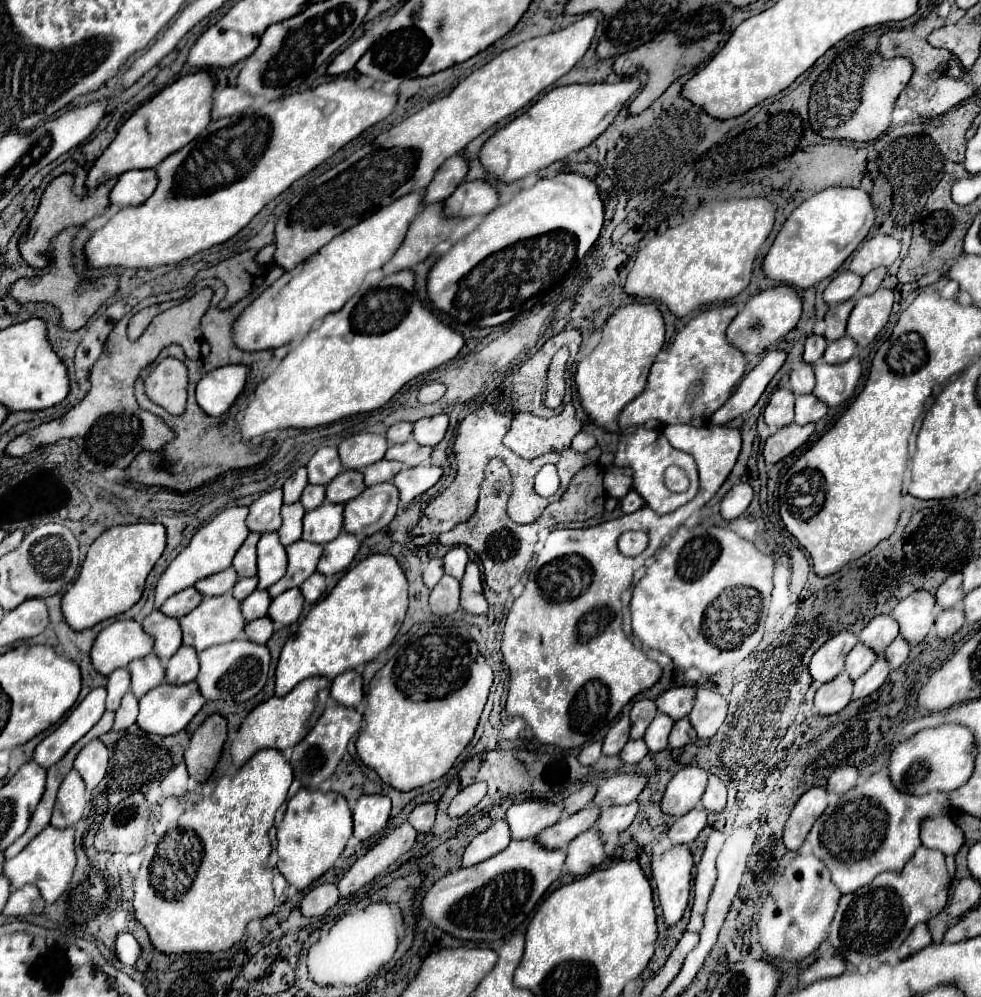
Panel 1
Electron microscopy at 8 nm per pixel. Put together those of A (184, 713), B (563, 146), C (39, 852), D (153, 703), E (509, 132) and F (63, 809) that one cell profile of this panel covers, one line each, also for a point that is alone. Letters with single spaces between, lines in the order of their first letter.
A D
B E
C
F

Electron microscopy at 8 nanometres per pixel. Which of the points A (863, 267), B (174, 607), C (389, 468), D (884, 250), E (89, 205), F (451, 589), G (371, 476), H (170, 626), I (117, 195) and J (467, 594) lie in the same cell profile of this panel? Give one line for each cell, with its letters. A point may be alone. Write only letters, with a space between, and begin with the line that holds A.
A D
B
C G
E
F
H
I
J

